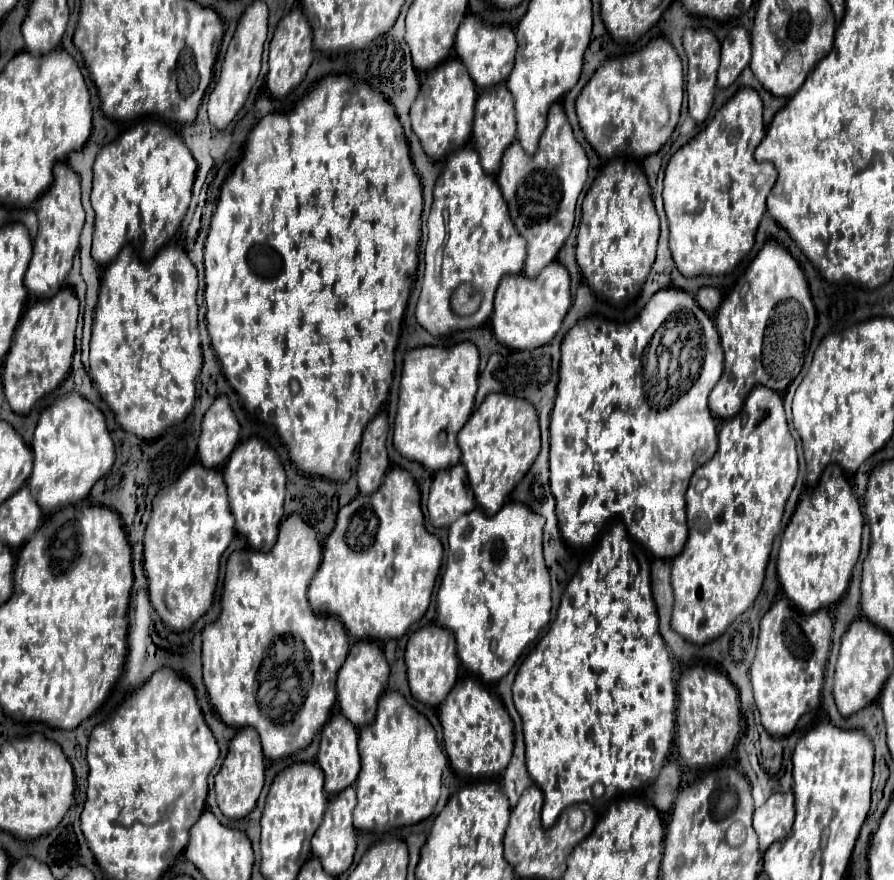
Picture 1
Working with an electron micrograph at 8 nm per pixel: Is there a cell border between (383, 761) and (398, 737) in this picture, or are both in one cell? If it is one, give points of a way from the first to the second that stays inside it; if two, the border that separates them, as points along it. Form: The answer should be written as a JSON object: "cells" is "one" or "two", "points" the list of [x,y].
{"cells":"one","points":[[391,749]]}

